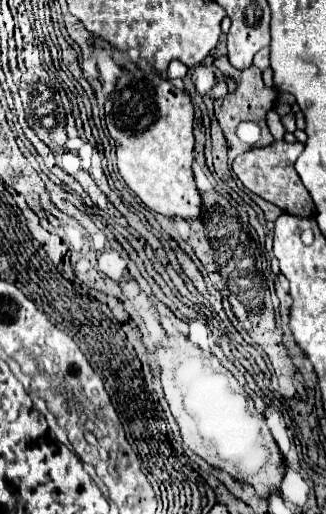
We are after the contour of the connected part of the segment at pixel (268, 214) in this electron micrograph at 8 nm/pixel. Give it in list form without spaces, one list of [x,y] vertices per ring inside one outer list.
[[[250,193],[250,197],[252,197],[252,201],[264,211],[264,217],[266,217],[266,221],[268,223],[274,223],[280,215],[282,215],[282,211],[278,209],[278,207],[274,207],[272,203],[268,203],[268,201],[264,201],[264,199],[260,199],[260,197],[256,197],[254,193]]]

